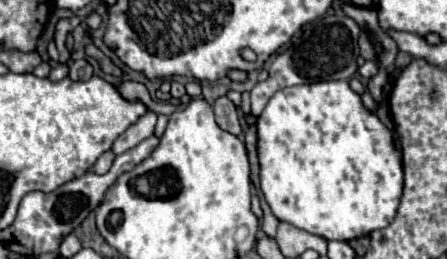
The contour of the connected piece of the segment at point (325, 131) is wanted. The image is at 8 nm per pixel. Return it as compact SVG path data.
M322 81L322 83L310 83L310 85L294 85L286 87L274 93L274 97L268 101L266 109L256 121L258 127L258 157L260 157L260 183L262 183L262 193L272 209L272 213L286 223L292 223L298 229L304 229L308 233L320 235L324 239L336 239L336 241L352 241L362 235L368 235L374 229L386 227L392 219L394 213L400 205L402 197L402 155L396 151L392 143L392 131L370 111L364 109L360 95L356 95L350 87L348 81Z

